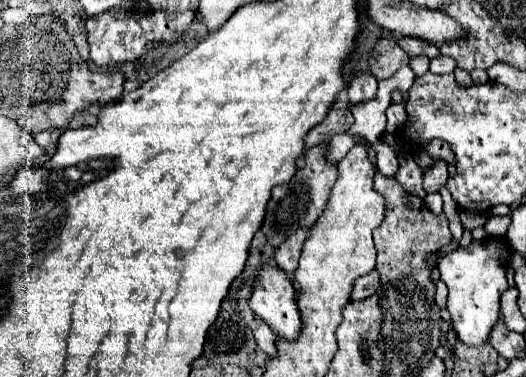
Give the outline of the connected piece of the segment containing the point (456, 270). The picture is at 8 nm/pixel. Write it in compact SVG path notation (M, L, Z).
M489 237L483 243L473 241L465 249L455 249L439 259L439 279L447 285L447 309L457 339L469 347L481 347L489 341L493 325L499 321L499 297L509 287L505 265L509 261L509 243L501 237Z

